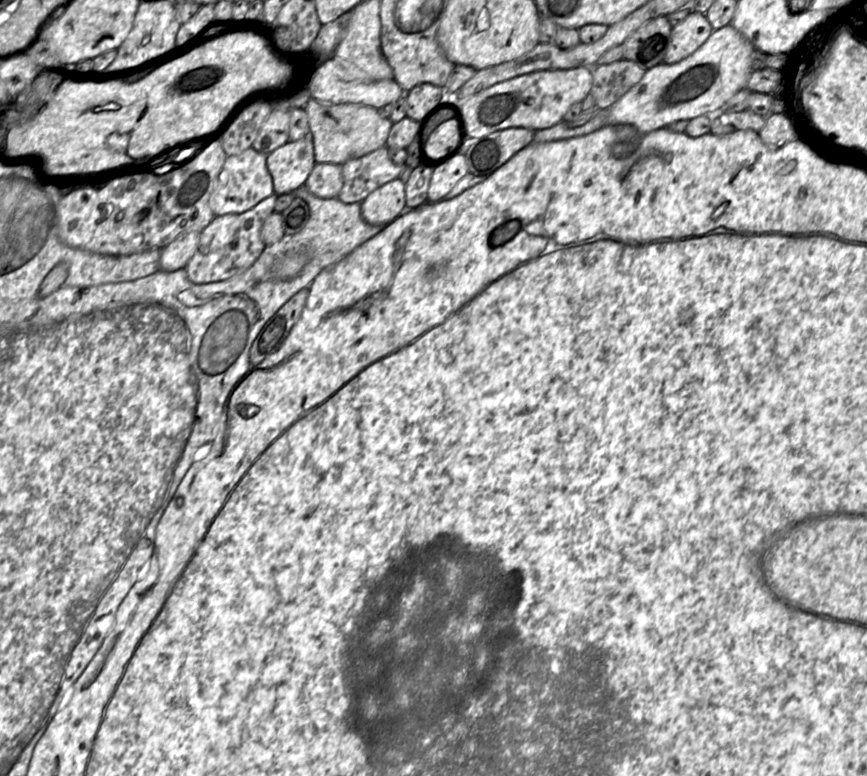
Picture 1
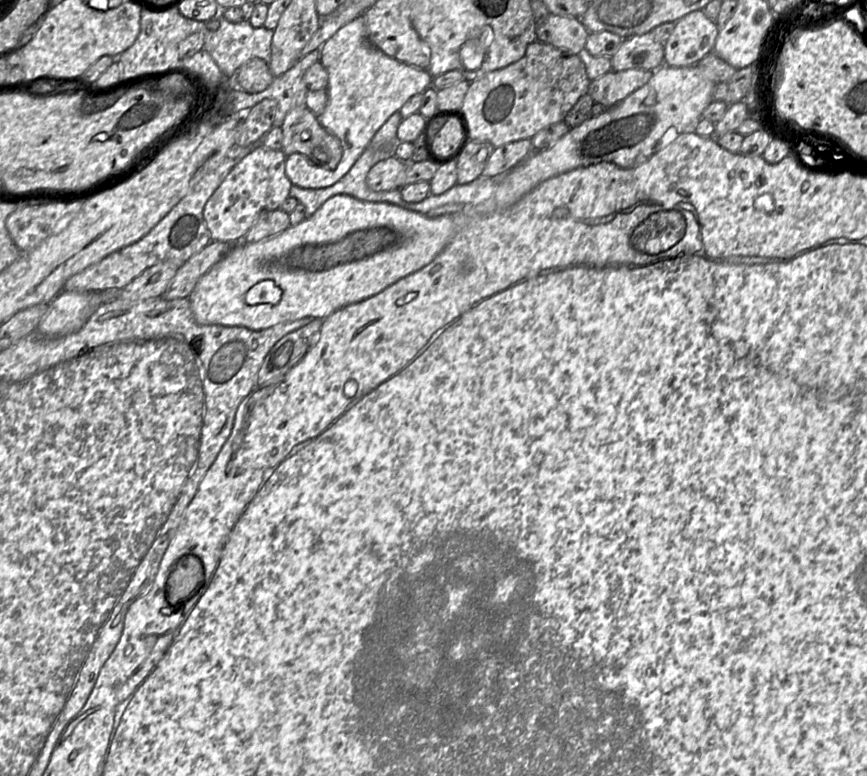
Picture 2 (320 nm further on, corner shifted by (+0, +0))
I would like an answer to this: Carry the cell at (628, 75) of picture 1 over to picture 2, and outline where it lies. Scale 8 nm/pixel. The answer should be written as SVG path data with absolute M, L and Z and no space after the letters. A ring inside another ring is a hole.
M660 67L611 70L591 81L588 93L595 103L601 103L606 108L611 108L645 85L659 71Z

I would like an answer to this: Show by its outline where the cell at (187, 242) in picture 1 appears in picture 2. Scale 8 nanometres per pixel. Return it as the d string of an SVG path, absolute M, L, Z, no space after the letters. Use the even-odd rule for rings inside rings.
M167 261L147 268L121 289L119 299L142 301L162 296L178 269L176 265Z

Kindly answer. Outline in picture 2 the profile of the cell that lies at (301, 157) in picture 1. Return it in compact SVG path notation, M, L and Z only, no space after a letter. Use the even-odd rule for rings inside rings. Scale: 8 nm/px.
M367 10L363 14L356 17L352 22L350 22L344 29L342 29L339 34L333 39L329 45L329 57L331 62L335 67L335 85L326 86L323 88L329 88L330 102L326 107L325 111L320 115L319 119L321 124L334 136L338 138L342 147L342 158L334 170L330 170L325 165L315 163L311 158L301 153L293 153L287 157L286 160L286 175L292 182L292 185L297 185L302 188L326 188L334 185L341 178L343 178L358 158L363 154L363 152L369 147L373 137L378 132L378 130L383 126L383 124L389 119L391 115L395 112L399 112L402 106L414 95L423 93L426 89L432 86L434 77L431 75L428 69L416 68L410 64L397 60L394 57L389 56L382 49L375 45L375 25L373 25L373 10Z

